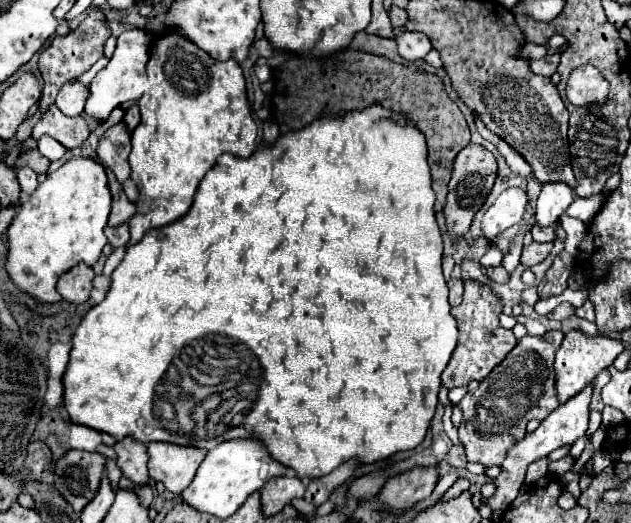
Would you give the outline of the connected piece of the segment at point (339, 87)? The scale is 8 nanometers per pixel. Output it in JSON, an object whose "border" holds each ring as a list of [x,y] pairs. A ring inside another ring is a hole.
{"border":[[[344,50],[330,58],[326,66],[312,58],[290,58],[274,68],[272,80],[274,92],[270,94],[270,116],[278,124],[280,134],[302,130],[324,116],[340,118],[348,112],[364,110],[374,102],[394,110],[396,114],[402,114],[408,122],[416,124],[416,128],[426,136],[432,190],[436,192],[434,210],[440,212],[444,208],[452,162],[456,154],[470,142],[470,130],[458,106],[444,92],[438,76],[416,66],[396,64],[382,56]]]}

